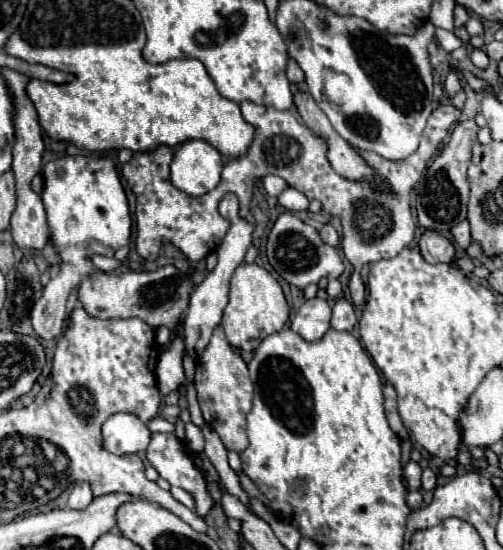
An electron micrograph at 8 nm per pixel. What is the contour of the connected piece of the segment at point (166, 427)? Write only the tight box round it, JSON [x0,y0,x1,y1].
[149,416,175,432]

